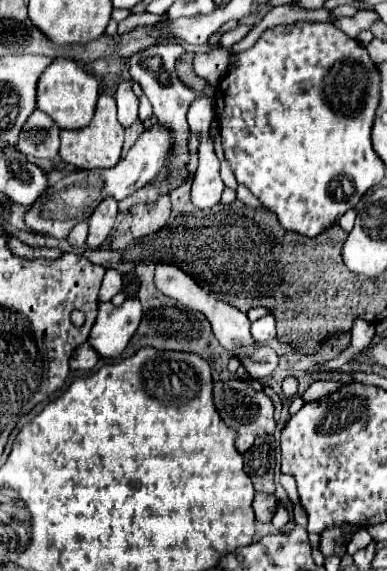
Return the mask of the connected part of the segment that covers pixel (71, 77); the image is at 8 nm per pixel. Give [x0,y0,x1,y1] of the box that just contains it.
[36,58,98,130]

